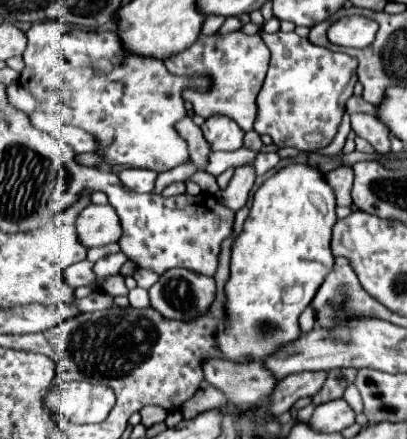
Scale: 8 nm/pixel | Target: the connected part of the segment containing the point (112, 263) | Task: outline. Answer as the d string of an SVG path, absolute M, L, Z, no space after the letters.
M117 252L117 254L111 254L111 256L107 256L105 260L97 260L95 262L95 274L97 274L97 284L93 284L93 288L97 290L97 292L101 292L101 282L107 278L107 276L111 276L111 274L119 274L119 268L123 266L123 262L127 260L127 256L123 254L123 252Z

